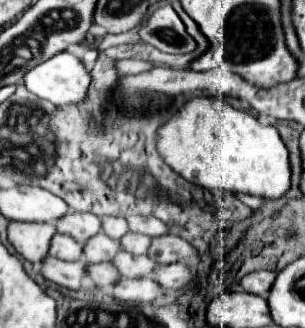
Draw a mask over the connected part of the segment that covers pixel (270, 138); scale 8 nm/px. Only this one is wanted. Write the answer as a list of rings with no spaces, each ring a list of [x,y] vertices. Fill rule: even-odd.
[[[217,97],[189,99],[157,129],[157,153],[183,179],[209,191],[249,193],[279,199],[289,191],[289,151],[273,125],[261,125],[253,115],[233,109]]]

